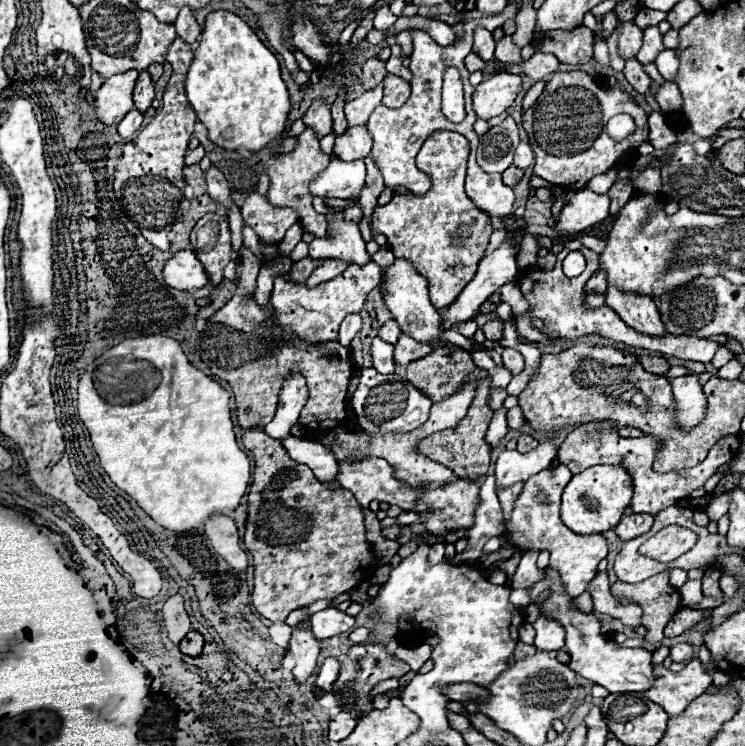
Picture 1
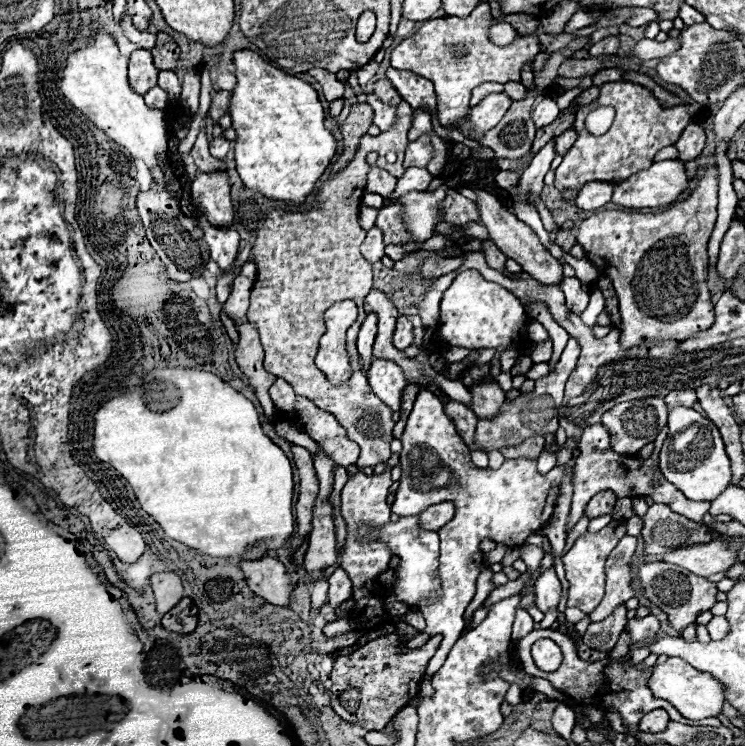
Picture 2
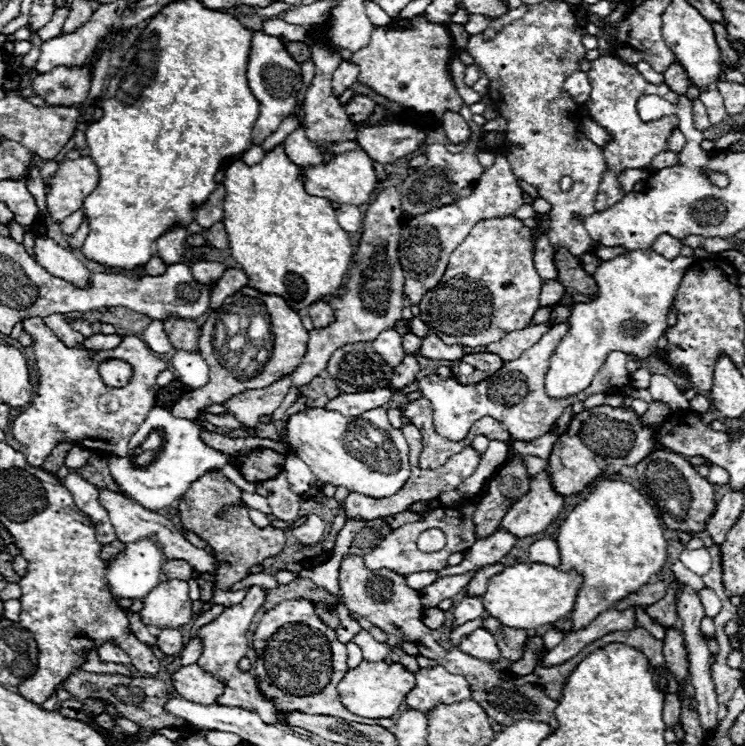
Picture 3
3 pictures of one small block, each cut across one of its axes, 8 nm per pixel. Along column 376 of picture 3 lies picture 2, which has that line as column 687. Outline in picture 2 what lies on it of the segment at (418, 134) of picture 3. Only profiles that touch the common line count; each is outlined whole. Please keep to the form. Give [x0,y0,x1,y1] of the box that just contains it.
[676,124,706,162]

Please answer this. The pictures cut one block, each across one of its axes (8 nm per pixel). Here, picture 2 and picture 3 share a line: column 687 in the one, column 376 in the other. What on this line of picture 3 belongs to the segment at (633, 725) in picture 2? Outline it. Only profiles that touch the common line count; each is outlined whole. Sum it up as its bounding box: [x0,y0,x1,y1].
[252,598,392,728]

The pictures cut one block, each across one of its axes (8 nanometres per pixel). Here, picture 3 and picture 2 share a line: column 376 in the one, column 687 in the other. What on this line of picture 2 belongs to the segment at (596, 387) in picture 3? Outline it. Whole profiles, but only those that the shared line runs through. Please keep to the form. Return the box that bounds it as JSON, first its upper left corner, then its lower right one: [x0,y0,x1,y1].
[664,390,698,410]

